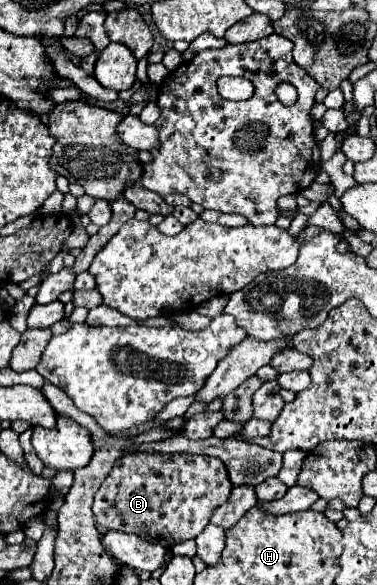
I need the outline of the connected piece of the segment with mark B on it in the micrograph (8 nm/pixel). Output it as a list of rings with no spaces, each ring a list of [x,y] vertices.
[[[124,454],[114,462],[112,472],[96,492],[92,512],[96,522],[108,530],[136,534],[148,542],[172,548],[178,542],[196,538],[204,530],[212,512],[230,496],[232,484],[228,480],[226,466],[222,466],[220,458],[192,454]]]

